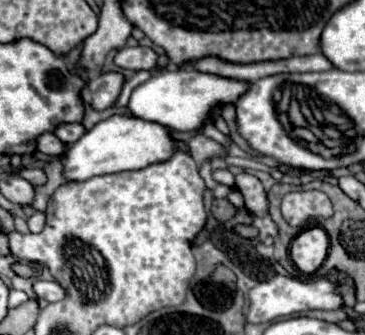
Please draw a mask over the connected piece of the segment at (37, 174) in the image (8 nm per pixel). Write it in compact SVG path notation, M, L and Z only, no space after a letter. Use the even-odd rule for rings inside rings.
M33 168L33 170L23 170L23 172L19 172L25 180L29 180L33 186L43 186L45 182L47 182L47 176L45 176L45 172L41 170L41 168Z

